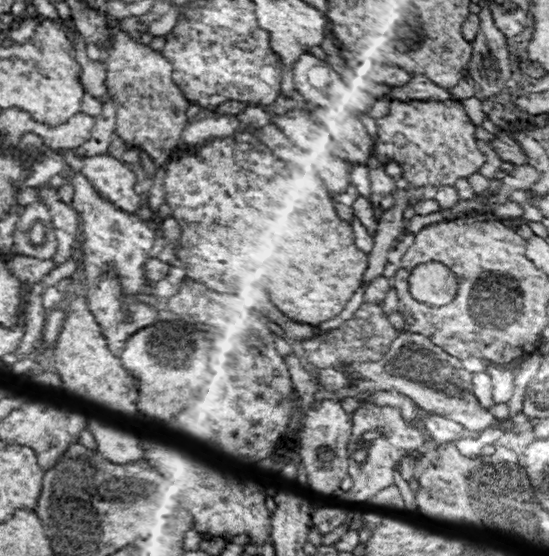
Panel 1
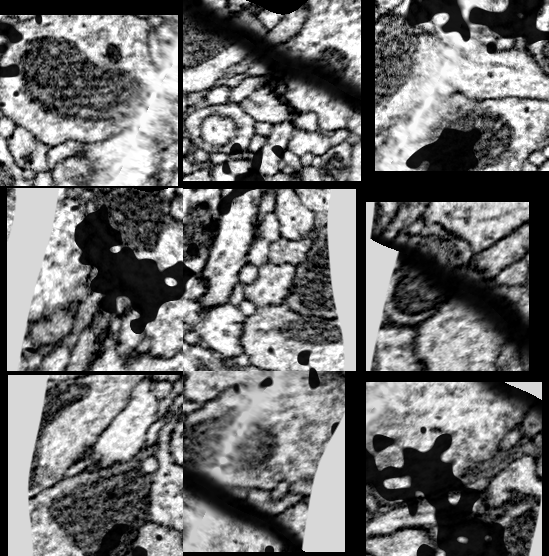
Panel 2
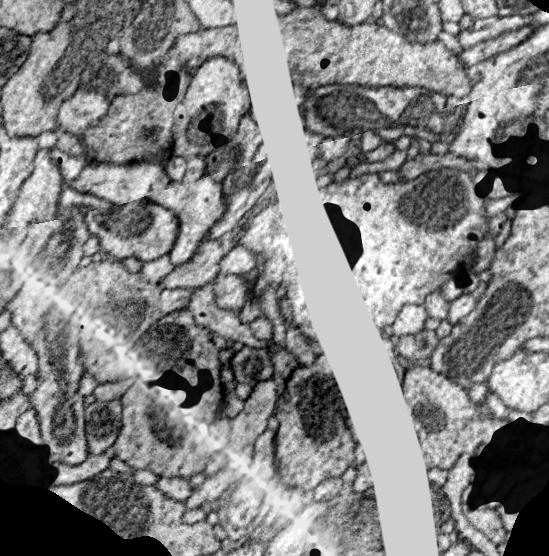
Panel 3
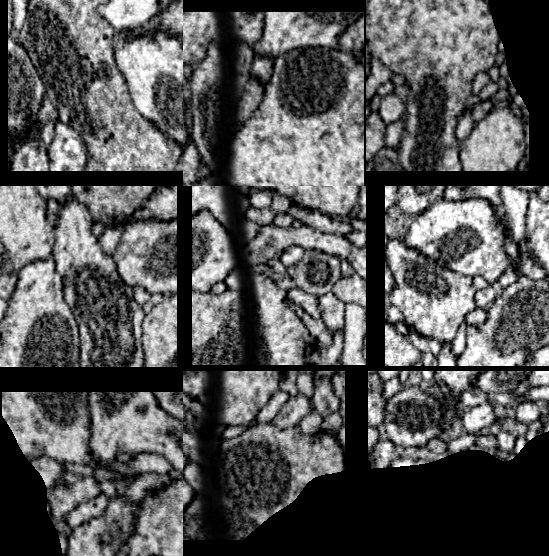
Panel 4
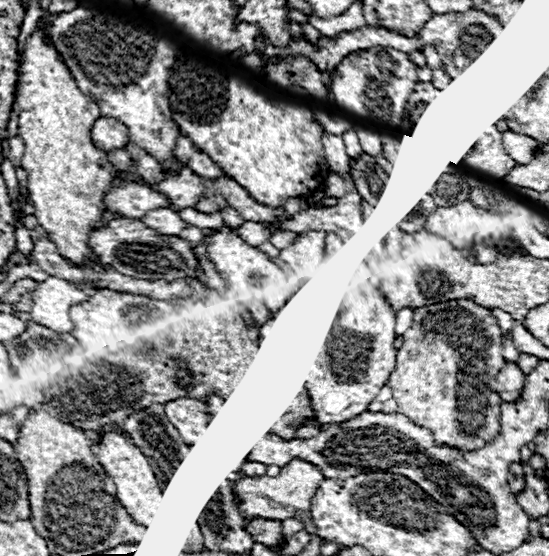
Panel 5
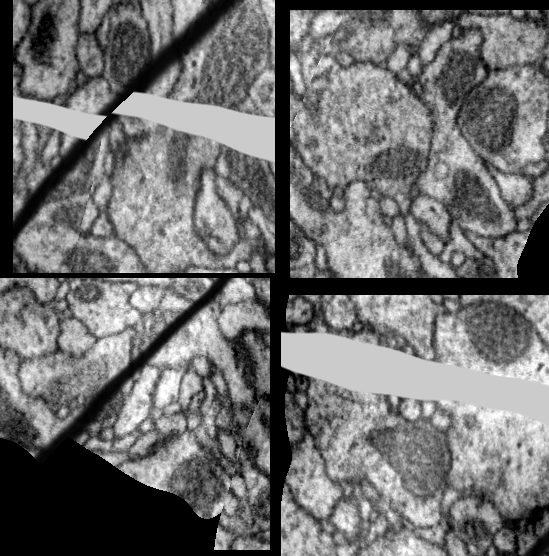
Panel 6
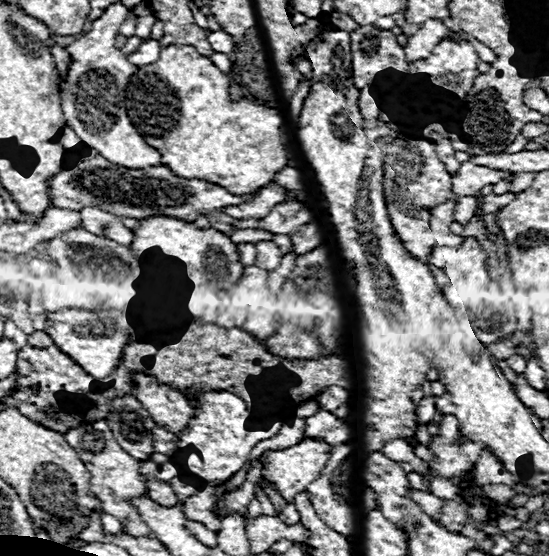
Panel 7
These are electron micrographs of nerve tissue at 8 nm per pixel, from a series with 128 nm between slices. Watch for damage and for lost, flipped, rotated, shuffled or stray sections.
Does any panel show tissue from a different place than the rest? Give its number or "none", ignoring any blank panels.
none

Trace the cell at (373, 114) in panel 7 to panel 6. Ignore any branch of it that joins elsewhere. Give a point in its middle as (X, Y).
(147, 300)

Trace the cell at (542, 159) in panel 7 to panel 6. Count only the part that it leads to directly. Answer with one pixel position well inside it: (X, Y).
(137, 407)

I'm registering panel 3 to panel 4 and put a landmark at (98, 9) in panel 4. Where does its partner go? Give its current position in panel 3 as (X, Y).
(219, 1)

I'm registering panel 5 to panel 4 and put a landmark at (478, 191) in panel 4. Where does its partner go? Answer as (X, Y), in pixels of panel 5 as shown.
(328, 47)

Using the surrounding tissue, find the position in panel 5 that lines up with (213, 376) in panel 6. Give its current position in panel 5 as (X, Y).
(546, 253)

